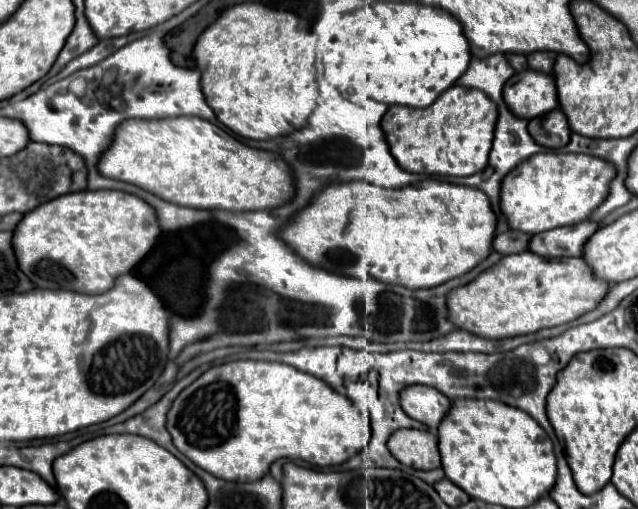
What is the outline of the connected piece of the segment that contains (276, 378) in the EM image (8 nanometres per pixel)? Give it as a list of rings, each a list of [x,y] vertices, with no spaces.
[[[230,361],[210,367],[186,387],[168,411],[168,431],[174,445],[198,467],[214,477],[238,483],[262,479],[276,459],[302,459],[318,467],[340,465],[364,451],[370,441],[370,423],[344,395],[310,373],[270,361]]]

